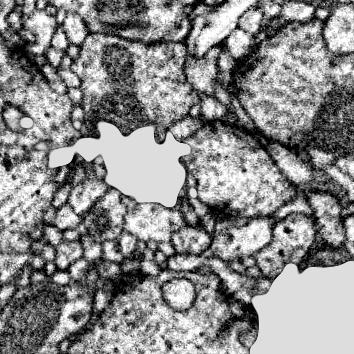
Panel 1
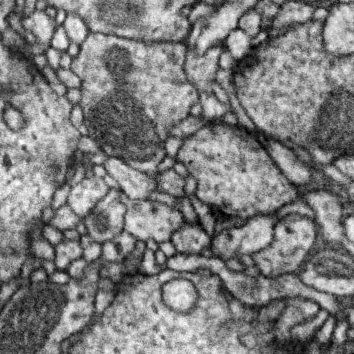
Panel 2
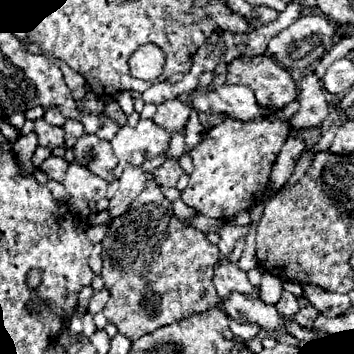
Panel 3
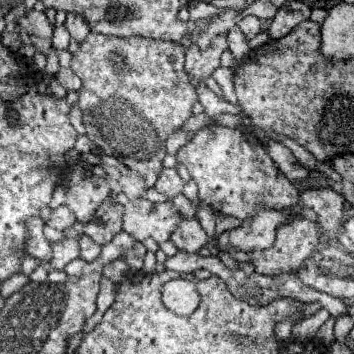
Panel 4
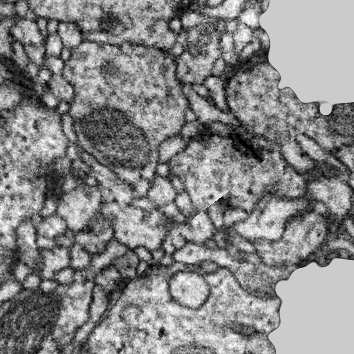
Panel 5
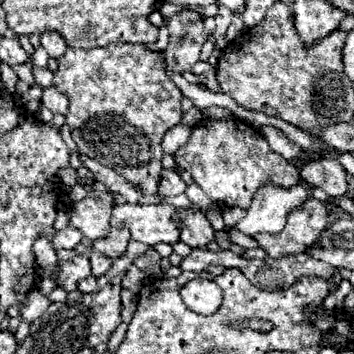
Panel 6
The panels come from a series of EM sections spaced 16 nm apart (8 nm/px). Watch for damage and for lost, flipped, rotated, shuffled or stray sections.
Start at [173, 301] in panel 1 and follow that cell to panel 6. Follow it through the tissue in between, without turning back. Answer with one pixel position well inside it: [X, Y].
[203, 295]

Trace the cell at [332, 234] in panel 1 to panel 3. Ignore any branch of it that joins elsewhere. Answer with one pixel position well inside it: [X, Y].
[313, 107]

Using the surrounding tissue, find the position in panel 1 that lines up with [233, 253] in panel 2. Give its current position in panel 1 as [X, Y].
[233, 253]

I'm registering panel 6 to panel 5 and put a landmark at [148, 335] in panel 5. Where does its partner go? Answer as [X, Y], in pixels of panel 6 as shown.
[169, 347]

